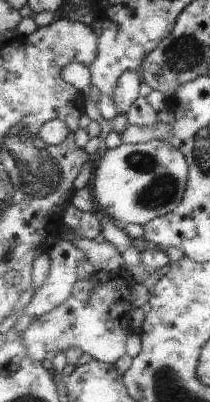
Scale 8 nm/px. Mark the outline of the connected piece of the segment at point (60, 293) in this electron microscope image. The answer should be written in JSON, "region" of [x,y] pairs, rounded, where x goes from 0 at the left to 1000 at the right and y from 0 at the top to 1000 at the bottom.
{"region":[[[286,590],[276,604],[238,619],[233,629],[248,662],[219,701],[162,726],[148,749],[110,769],[110,779],[167,784],[176,791],[252,774],[252,769],[281,764],[305,749],[319,749],[348,724],[357,701],[419,667],[395,624],[376,624],[367,614],[348,614],[348,604],[333,604],[329,597],[305,597]]]}

